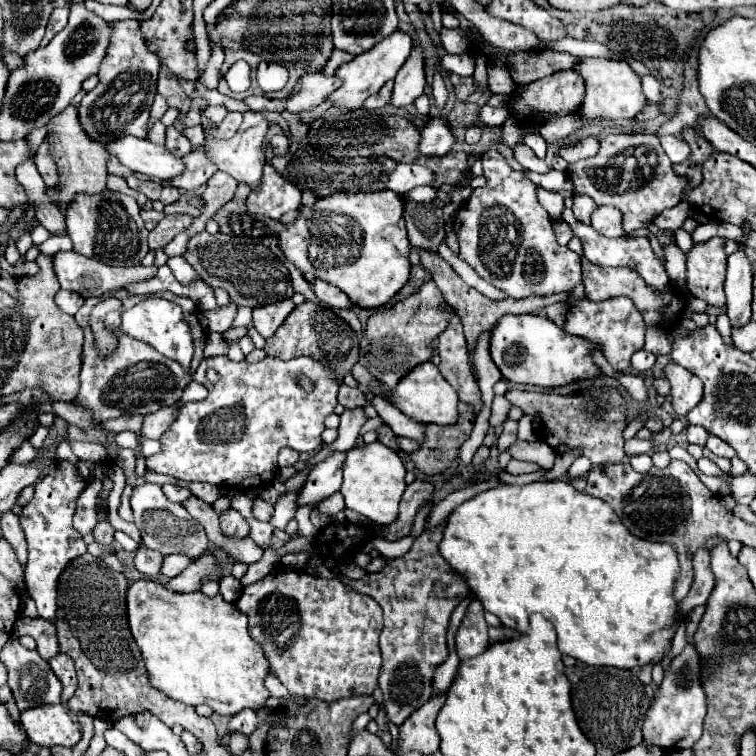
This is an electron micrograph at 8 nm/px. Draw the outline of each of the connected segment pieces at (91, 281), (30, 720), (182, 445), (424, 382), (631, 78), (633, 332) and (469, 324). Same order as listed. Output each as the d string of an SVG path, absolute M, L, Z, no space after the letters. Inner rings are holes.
M74 250L70 252L58 252L54 256L54 270L56 270L56 276L58 276L58 282L64 290L74 290L78 292L80 296L84 298L90 298L90 296L104 296L106 292L112 292L112 290L124 290L128 284L134 284L134 282L146 282L150 278L156 276L156 266L132 266L132 268L120 268L120 266L108 266L108 264L102 264L98 260L92 260L92 258L86 258L82 254L76 254Z
M62 704L24 710L20 714L20 722L30 742L44 748L52 746L72 748L80 740L80 726Z
M218 356L202 360L192 380L206 384L210 394L202 402L182 406L178 418L160 438L162 450L146 458L146 468L156 474L206 482L218 488L258 490L276 478L278 452L282 448L298 452L320 450L324 418L338 404L334 372L308 356L292 360L266 356L258 364L248 364L246 360L232 362L228 356ZM208 368L218 372L216 382L206 378ZM296 374L306 374L314 382L314 392L304 392L294 380Z
M424 362L416 366L408 376L404 376L394 390L390 390L386 396L398 410L402 410L406 416L410 416L416 422L430 422L438 426L450 426L458 420L458 394L454 388L442 378L440 370L432 362Z
M582 58L582 62L574 70L580 72L586 82L586 96L582 104L582 118L584 118L582 128L590 128L592 120L596 118L608 118L608 120L634 118L648 104L642 92L640 76L626 62L614 62L608 58Z
M618 296L618 298L604 300L604 302L592 302L592 300L584 298L576 306L570 306L568 314L566 314L564 330L568 334L576 334L576 336L588 338L592 342L598 342L600 348L602 348L602 352L604 352L604 356L606 356L606 360L610 362L610 366L614 370L628 372L628 368L630 368L630 356L636 350L644 348L646 326L644 326L642 314L634 308L634 304L630 302L630 298Z
M420 250L420 260L422 260L424 268L432 274L432 280L434 280L436 286L440 288L446 304L452 306L454 312L460 316L462 326L464 326L464 336L466 336L466 340L468 340L468 348L470 348L470 350L474 348L478 336L480 336L484 330L490 330L502 316L506 316L506 314L524 314L524 312L542 312L542 310L544 310L546 306L550 306L550 304L566 302L566 300L568 300L566 296L530 296L530 298L526 298L526 300L510 300L510 298L506 298L506 300L498 300L498 302L496 302L496 300L490 300L490 298L482 296L478 290L470 288L470 286L450 268L450 264L448 264L446 260L442 260L440 256L436 256L436 254L428 252L428 250Z

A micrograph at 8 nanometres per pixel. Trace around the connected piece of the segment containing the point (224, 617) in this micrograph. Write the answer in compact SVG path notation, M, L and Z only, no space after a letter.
M136 580L128 588L128 622L132 636L144 654L152 686L166 696L190 706L208 704L220 716L234 716L244 708L260 710L266 706L266 700L270 698L264 686L264 678L270 674L268 660L248 634L248 616L240 612L236 604L224 602L222 594L214 598L208 598L202 592L174 594L158 582Z

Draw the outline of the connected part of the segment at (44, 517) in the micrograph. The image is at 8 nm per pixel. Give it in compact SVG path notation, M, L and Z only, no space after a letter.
M66 460L58 462L58 468L50 470L38 484L34 484L34 498L24 506L24 534L28 540L28 564L24 566L24 582L26 590L36 602L38 616L54 622L58 612L58 576L70 560L86 554L86 544L82 536L72 526L72 516L76 512L76 502L84 488L88 486L86 480L78 476L78 468Z

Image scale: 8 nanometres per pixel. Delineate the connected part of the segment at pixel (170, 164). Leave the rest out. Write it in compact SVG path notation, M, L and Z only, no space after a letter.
M120 136L118 140L108 142L106 150L130 170L160 178L162 182L168 182L184 172L182 158L174 156L166 146L158 146L136 136Z

